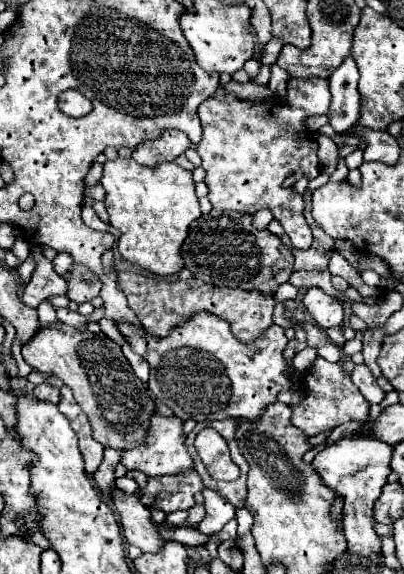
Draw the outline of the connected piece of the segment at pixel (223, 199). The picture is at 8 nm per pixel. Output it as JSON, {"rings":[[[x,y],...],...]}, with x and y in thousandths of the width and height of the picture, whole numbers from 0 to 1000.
{"rings":[[[715,134],[710,145],[710,169],[705,183],[681,186],[656,176],[597,176],[582,166],[552,162],[552,155],[537,155],[527,169],[498,179],[493,186],[493,207],[502,218],[502,242],[488,253],[488,267],[502,280],[502,294],[512,301],[507,322],[517,326],[517,350],[527,354],[532,364],[547,368],[611,368],[611,371],[636,371],[641,364],[661,361],[681,375],[681,382],[700,392],[705,406],[715,409],[725,430],[735,434],[765,434],[775,423],[775,409],[765,392],[755,389],[750,378],[750,343],[730,336],[715,326],[700,326],[700,315],[730,300],[748,300],[765,312],[792,303],[787,280],[787,254],[760,225],[760,207],[770,200],[809,197],[814,190],[814,145],[809,138],[730,138]]]}

